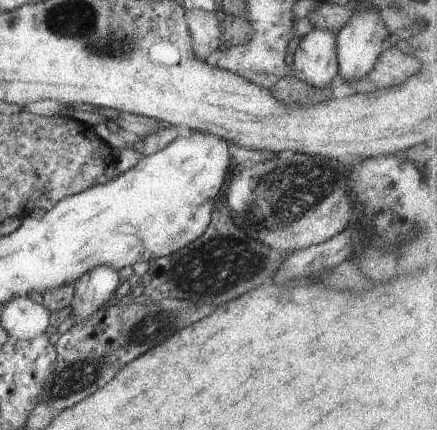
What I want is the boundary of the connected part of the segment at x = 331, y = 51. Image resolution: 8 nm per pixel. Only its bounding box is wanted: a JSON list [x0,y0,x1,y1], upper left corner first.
[292,28,339,89]

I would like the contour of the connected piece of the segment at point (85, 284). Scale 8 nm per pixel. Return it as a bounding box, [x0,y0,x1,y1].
[70,265,122,323]

